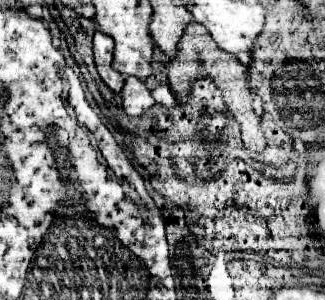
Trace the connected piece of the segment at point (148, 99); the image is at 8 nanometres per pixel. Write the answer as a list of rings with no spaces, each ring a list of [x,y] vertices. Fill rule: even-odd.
[[[135,76],[125,80],[125,86],[121,90],[121,98],[123,98],[123,110],[129,116],[141,116],[155,104],[151,92],[145,88],[145,82],[135,80]]]

